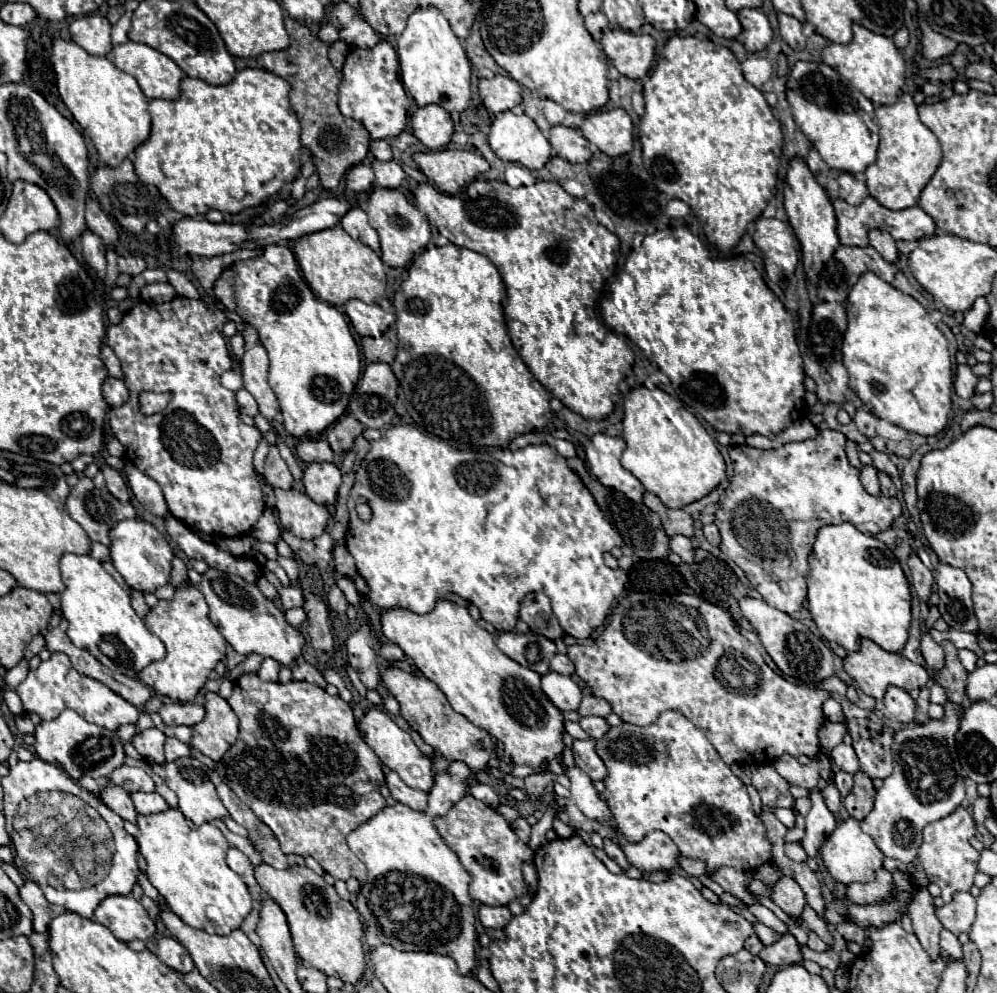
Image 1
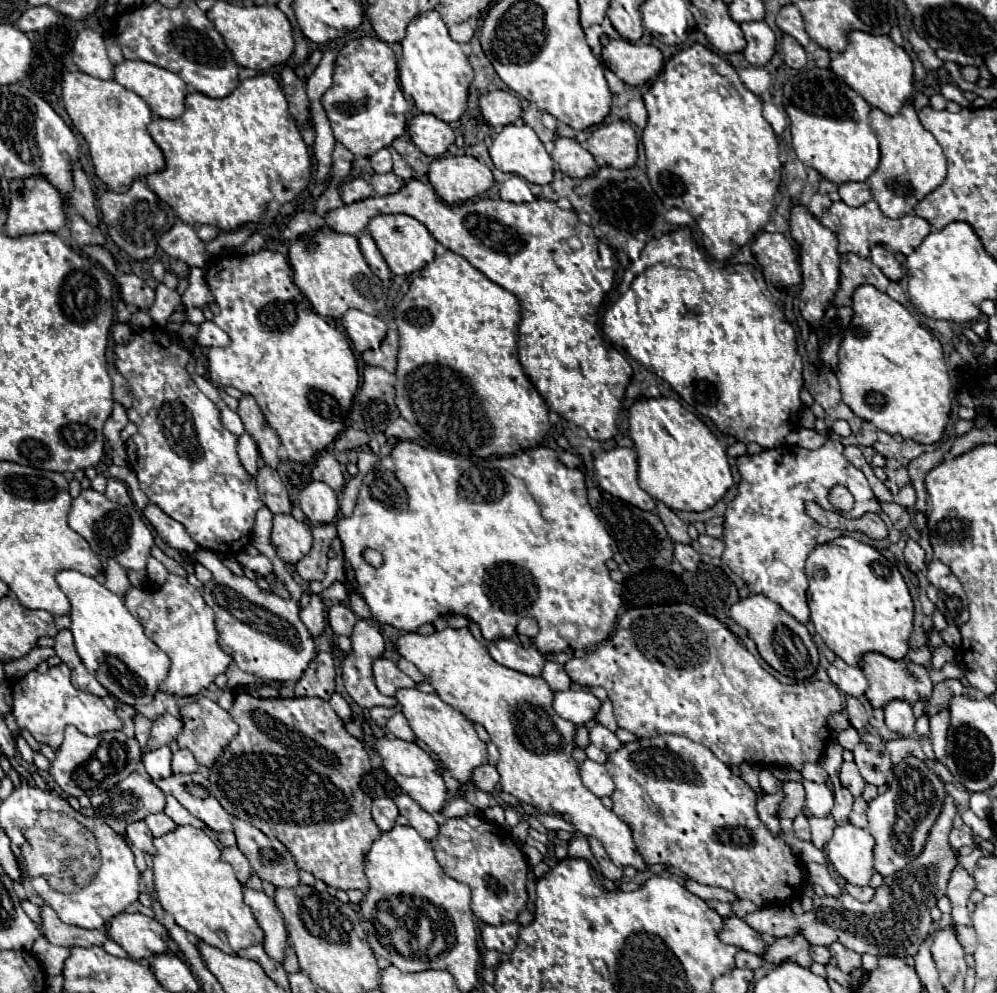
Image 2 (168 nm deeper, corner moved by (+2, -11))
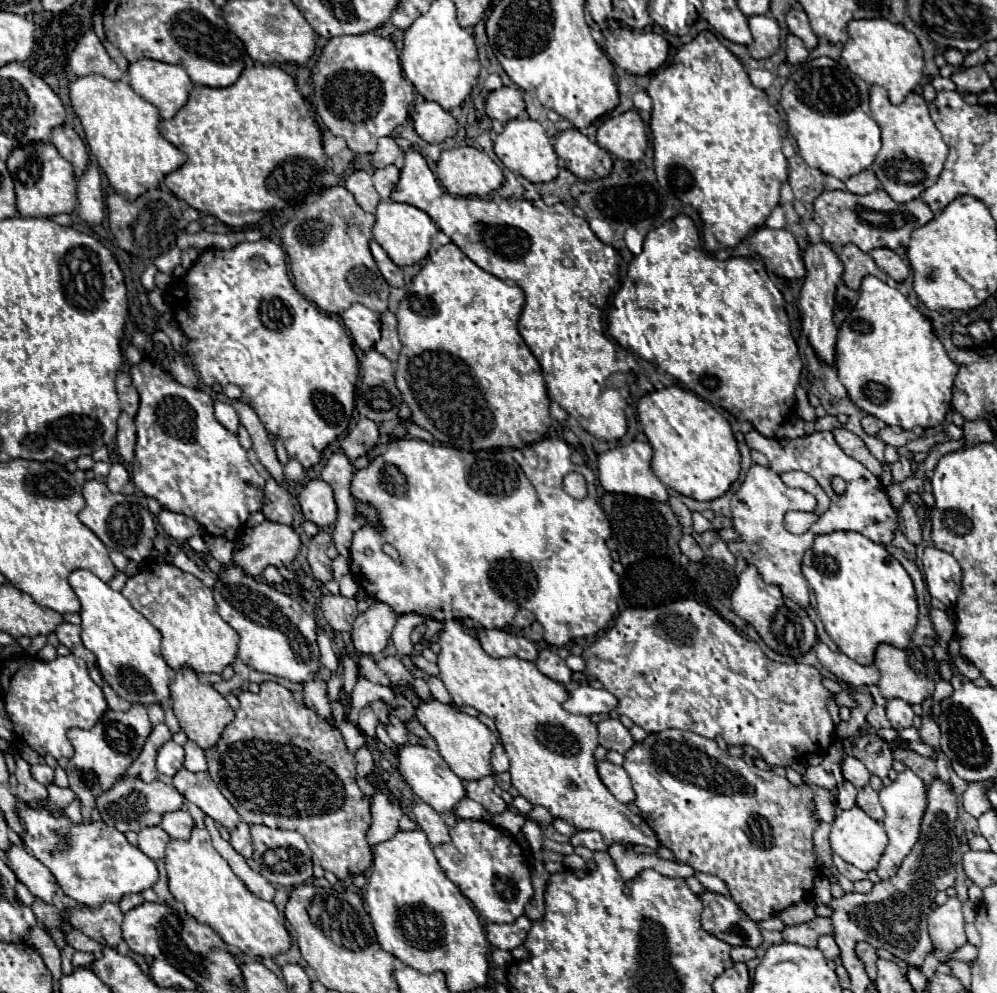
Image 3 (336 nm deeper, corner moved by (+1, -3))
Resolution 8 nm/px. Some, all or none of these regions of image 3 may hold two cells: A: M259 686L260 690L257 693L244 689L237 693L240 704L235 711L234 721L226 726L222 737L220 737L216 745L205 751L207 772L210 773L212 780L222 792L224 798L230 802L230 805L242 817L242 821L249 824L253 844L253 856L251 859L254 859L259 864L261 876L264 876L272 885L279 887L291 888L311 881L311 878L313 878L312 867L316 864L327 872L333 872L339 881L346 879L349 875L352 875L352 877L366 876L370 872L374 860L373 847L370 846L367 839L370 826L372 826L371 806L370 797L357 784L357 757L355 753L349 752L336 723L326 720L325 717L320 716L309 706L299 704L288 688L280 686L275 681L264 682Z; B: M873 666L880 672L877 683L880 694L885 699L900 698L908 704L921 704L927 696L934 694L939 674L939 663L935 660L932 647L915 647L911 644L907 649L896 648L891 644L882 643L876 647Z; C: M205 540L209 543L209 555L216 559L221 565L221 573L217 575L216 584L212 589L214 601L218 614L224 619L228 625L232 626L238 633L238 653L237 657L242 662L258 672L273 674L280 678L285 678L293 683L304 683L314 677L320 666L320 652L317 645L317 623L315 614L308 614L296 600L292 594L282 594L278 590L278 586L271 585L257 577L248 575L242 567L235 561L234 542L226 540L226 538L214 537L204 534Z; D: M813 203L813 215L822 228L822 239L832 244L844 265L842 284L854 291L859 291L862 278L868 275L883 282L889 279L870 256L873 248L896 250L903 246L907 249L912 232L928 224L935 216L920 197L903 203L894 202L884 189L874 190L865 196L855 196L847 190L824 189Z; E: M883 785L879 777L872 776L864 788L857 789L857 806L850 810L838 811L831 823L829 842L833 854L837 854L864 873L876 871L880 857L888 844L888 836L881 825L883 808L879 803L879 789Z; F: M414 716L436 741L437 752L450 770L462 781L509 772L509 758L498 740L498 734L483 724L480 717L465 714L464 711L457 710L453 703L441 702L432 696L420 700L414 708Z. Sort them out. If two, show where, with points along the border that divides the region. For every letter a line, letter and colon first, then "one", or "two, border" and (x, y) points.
A: two, border (249, 825), (262, 823), (272, 828), (296, 831), (309, 848), (313, 864)
B: one
C: one
D: two, border (839, 253), (849, 242), (855, 243), (868, 253)
E: two, border (857, 806), (869, 815), (880, 823)
F: two, border (498, 740), (492, 746), (489, 759), (494, 774)

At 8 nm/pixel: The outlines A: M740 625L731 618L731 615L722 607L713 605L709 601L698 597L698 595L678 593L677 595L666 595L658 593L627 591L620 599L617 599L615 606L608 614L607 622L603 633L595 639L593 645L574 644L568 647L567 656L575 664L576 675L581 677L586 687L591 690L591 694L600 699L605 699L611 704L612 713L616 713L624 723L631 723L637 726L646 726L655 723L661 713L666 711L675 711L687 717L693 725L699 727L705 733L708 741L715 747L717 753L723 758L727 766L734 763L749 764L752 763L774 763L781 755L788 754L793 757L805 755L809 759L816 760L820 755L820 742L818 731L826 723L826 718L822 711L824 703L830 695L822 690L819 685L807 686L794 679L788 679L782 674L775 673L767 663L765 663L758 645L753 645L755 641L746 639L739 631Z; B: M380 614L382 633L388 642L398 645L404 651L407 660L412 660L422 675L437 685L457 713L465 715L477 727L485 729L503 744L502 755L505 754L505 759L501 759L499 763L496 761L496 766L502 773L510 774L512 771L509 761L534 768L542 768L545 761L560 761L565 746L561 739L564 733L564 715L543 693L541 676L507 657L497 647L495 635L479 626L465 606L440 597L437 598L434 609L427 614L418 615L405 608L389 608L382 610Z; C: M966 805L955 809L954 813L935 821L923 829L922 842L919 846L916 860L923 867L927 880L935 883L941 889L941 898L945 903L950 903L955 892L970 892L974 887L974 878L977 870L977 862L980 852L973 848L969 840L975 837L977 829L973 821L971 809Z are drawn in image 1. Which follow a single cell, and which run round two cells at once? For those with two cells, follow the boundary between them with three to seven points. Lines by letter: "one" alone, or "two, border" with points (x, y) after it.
A: one
B: one
C: one

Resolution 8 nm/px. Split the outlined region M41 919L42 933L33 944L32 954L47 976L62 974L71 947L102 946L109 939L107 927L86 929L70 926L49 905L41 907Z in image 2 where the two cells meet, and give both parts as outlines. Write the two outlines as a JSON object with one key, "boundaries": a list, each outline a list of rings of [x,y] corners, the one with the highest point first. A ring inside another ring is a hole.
{"boundaries":[[[[49,905],[41,907],[41,919],[42,934],[50,944],[56,946],[90,948],[102,946],[109,939],[107,927],[86,929],[70,926]]],[[[41,933],[32,947],[32,954],[40,962],[42,970],[47,976],[62,974],[65,962],[69,958],[71,947],[61,947],[50,944]]]]}

